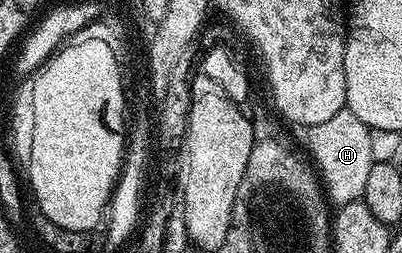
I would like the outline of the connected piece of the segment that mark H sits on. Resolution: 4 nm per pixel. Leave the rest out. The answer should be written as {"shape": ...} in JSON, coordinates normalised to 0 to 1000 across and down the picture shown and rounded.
{"shape":[[[858,423],[808,486],[766,498],[759,526],[816,791],[836,814],[896,791],[910,700],[930,652],[923,621],[923,514],[915,498]]]}

